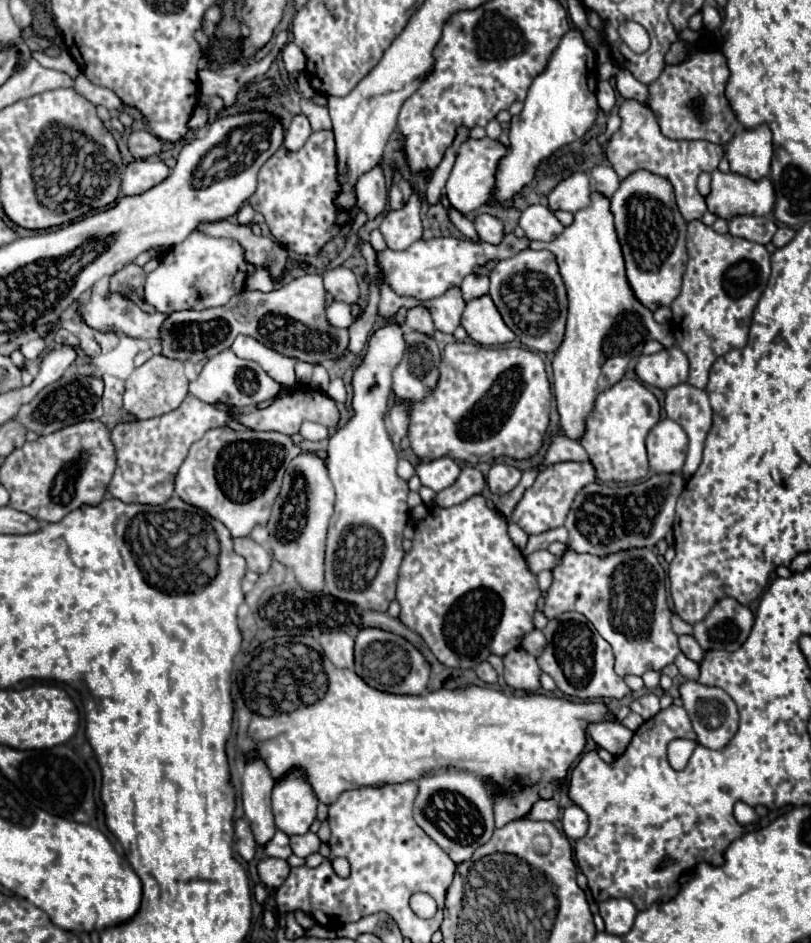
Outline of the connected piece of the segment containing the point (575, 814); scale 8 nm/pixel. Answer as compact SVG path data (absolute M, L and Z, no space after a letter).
M571 804L571 806L565 808L561 824L563 824L563 832L567 834L567 838L569 838L571 842L575 842L575 840L579 840L579 838L585 836L589 820L587 820L587 814L585 814L579 806Z

